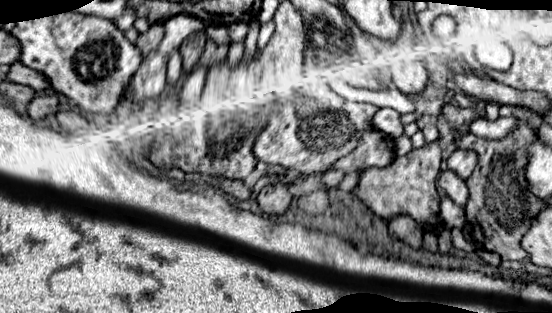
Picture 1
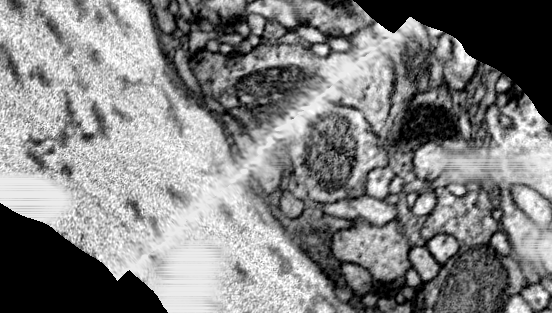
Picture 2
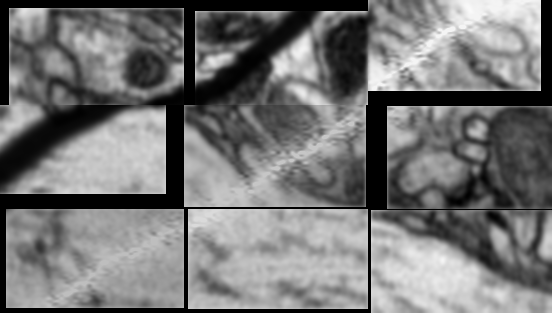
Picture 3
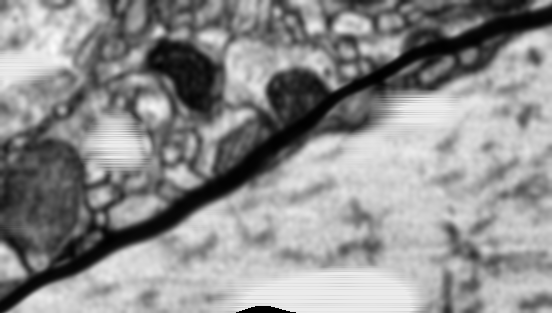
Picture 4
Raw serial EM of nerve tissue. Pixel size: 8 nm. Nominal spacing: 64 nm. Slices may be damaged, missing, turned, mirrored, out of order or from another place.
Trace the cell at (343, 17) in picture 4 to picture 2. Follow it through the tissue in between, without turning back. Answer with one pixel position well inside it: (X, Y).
(271, 8)

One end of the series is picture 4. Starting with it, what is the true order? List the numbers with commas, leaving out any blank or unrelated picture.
4, 3, 2, 1

